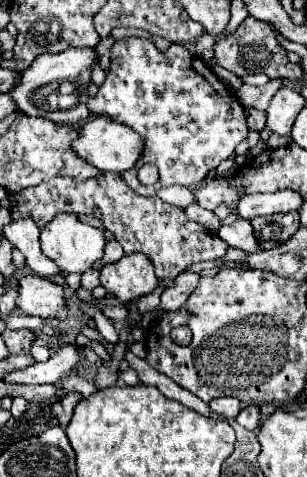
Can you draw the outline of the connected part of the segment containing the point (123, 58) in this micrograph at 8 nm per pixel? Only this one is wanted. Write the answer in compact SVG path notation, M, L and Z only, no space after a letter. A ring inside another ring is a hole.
M141 38L117 40L111 48L111 70L107 72L107 80L99 88L97 96L89 98L89 110L93 114L105 114L115 122L131 126L135 132L143 136L145 140L143 156L131 170L121 174L123 180L143 196L155 196L159 188L171 184L195 188L211 168L217 168L223 160L227 160L235 152L237 144L247 138L245 108L241 106L237 94L231 88L227 88L201 58L197 58L195 72L195 58L197 56L191 56L189 50L179 44L171 44L167 52L159 52L151 40ZM147 162L153 162L159 168L159 182L153 186L143 186L137 180L137 170Z

